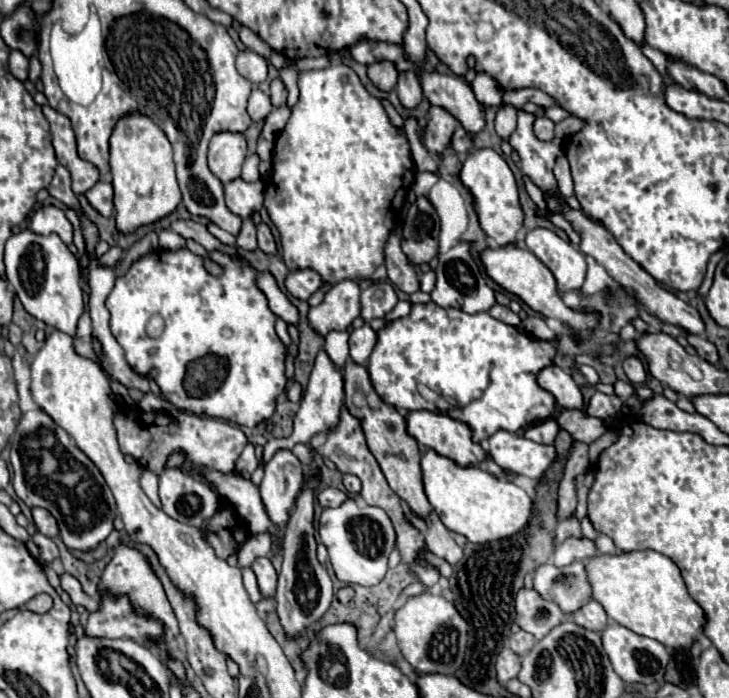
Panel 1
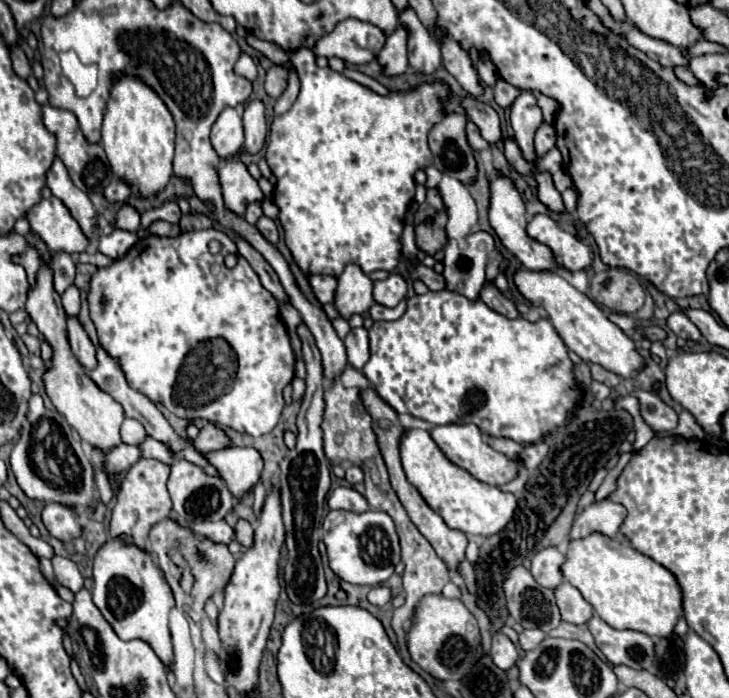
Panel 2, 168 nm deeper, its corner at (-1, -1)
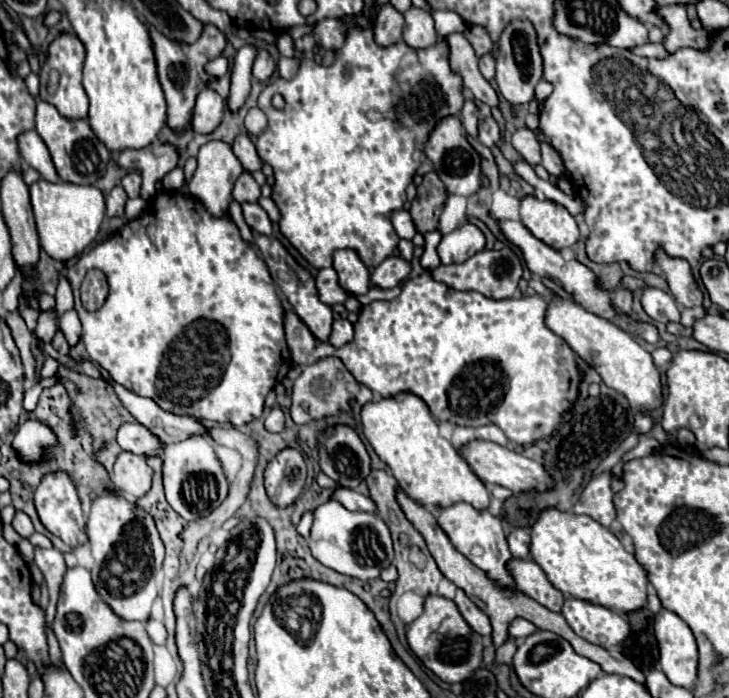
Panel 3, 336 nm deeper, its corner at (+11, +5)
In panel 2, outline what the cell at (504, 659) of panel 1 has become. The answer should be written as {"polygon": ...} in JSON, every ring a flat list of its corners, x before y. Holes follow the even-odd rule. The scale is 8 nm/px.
{"polygon":[[494,633,492,635,492,651,490,651,490,655,492,655,494,663,504,671,512,669,520,659,516,645,504,633]]}

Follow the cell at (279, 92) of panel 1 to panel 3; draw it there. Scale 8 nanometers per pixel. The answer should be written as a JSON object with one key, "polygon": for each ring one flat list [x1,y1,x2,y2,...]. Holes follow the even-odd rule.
{"polygon":[[260,49,256,55,256,61,254,61,254,67,252,67,252,75,258,81,266,83,272,77,274,69,276,69,276,61,270,57,270,53,266,49]]}

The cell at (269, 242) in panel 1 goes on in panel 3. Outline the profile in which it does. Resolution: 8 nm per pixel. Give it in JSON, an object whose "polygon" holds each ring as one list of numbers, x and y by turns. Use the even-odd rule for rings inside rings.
{"polygon":[[242,203,242,213,252,231,256,231,260,235,272,233,272,223,268,219,268,213,258,203]]}

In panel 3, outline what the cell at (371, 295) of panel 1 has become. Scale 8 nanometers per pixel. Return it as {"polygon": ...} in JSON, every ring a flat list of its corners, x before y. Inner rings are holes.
{"polygon":[[390,255,376,267,376,271,372,273,372,281,370,283,372,285,380,285,382,289,396,287,400,281,406,279,410,269,412,269,410,261,402,259,400,255]]}

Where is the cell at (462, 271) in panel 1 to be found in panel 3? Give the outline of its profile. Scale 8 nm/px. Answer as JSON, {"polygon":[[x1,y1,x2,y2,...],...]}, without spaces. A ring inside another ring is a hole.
{"polygon":[[466,223,466,225,458,227,456,231,442,237,442,241,438,245,438,257,444,265,464,263,476,251,484,249,484,245,486,245,484,233,476,225]]}

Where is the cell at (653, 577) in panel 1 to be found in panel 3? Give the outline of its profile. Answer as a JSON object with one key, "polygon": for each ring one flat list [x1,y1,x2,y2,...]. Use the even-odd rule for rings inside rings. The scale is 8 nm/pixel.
{"polygon":[[556,507,542,509,530,527,530,557,542,567,548,581,564,595,596,601,628,613,646,605,648,577,632,553,624,549,614,533,588,515,574,515]]}

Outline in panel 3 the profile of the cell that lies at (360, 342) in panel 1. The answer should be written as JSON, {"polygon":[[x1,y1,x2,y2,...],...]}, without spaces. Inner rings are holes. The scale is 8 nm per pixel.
{"polygon":[[338,317,338,319,332,323,332,333,330,333,330,337,328,337,328,343,330,343,332,347,340,349,340,347,346,345,348,341,352,341,352,337,354,337,352,323,350,323,348,319,340,319,340,317]]}

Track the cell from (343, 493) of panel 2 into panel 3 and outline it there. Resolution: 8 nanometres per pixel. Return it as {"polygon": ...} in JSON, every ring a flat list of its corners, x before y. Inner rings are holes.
{"polygon":[[338,487,338,489,334,491,334,499,340,501,340,503,342,503,346,509,350,509,350,511,376,513,376,503,374,503,370,497,360,495,360,493,352,491,352,489,342,489,342,487]]}

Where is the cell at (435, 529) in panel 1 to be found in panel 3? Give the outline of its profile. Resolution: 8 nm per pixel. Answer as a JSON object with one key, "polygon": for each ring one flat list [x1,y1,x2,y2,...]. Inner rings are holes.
{"polygon":[[510,637,508,643,504,643,504,645,496,648,496,662,499,664,510,665,510,663,512,663,512,655,514,655,514,651,516,651,515,642,514,639]]}

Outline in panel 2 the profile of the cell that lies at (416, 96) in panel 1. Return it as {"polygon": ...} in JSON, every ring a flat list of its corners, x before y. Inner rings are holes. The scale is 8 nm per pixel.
{"polygon":[[412,7,400,13,400,27,408,31,408,63,416,75,430,75,442,63,440,45,432,39,428,29,418,19]]}

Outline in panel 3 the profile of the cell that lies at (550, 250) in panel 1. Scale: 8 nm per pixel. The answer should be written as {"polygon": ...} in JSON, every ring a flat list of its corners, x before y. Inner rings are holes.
{"polygon":[[526,195,520,205,520,221,534,237,554,249,572,247,578,241,576,219,550,199]]}

